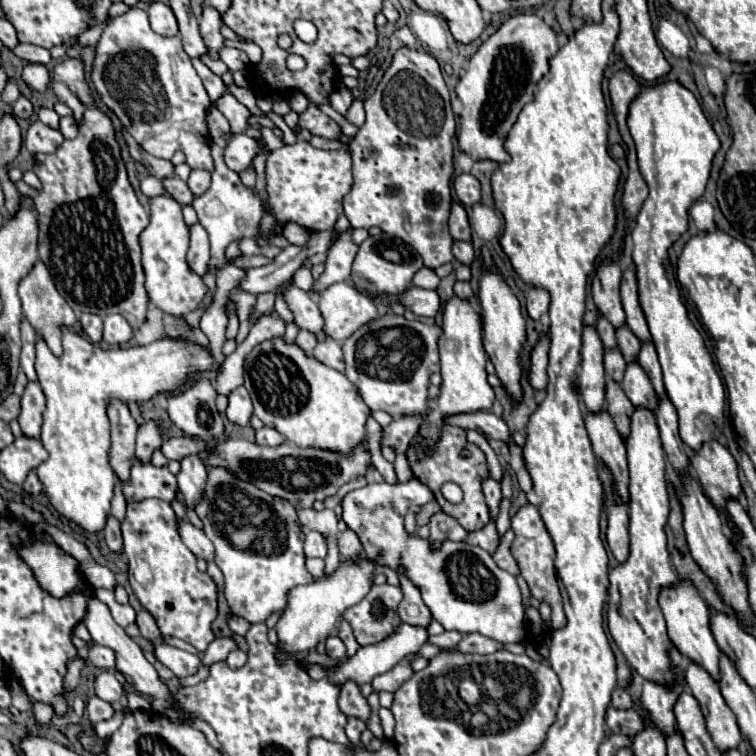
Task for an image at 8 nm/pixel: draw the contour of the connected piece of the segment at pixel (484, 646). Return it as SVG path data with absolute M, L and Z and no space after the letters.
M471 633L458 643L458 649L462 653L494 653L500 649L500 643L478 633Z

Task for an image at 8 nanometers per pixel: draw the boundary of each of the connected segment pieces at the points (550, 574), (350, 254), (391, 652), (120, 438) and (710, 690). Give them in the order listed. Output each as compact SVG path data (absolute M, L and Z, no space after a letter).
M526 503L524 507L518 509L518 513L512 517L512 531L514 531L514 541L512 541L512 555L520 565L522 577L526 579L530 593L538 599L538 601L546 601L552 607L552 627L558 629L560 625L564 625L564 609L562 609L562 595L558 589L558 579L556 579L556 571L554 571L554 549L552 549L552 539L548 537L548 531L544 529L544 521L538 513L538 509L530 503Z
M352 227L342 231L334 245L328 249L328 259L326 259L326 271L320 275L320 279L314 283L312 291L308 295L314 295L314 291L324 291L328 285L338 283L338 281L348 281L350 277L350 267L356 257L358 245L352 239Z
M400 623L396 627L396 631L392 635L388 635L386 639L374 643L374 645L364 645L356 651L356 655L352 657L344 657L340 659L340 665L332 665L332 667L326 667L326 679L332 683L332 685L342 685L346 681L354 681L356 685L364 685L364 683L372 683L372 679L376 675L382 675L386 671L390 671L396 663L400 663L406 655L410 653L416 653L420 649L420 645L428 639L428 633L424 627L420 625L410 625L410 623Z
M112 401L108 407L108 417L112 425L112 445L108 451L110 467L114 469L120 481L130 483L130 469L134 463L134 443L138 425L132 419L128 407L120 401Z
M690 661L686 669L686 683L692 691L692 695L698 699L700 709L706 717L706 727L716 743L716 747L726 753L728 749L734 749L742 741L740 727L736 725L734 713L728 709L726 701L722 699L718 683L712 679L712 675L698 663Z

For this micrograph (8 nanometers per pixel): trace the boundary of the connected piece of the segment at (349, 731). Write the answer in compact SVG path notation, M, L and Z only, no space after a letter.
M348 717L348 723L346 723L346 735L350 739L350 743L358 743L360 741L360 733L366 729L366 723L358 717Z

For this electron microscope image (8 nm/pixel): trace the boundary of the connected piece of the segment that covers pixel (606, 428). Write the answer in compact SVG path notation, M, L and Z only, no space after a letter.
M606 409L590 411L584 417L586 431L592 441L594 455L612 469L616 477L618 495L628 501L628 465L626 465L626 445L622 435L618 433L614 419Z

